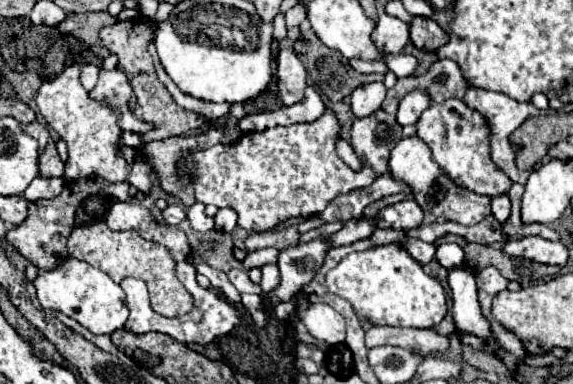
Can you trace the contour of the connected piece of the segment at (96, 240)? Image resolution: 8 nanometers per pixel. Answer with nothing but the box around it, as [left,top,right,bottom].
[67,221,193,317]

